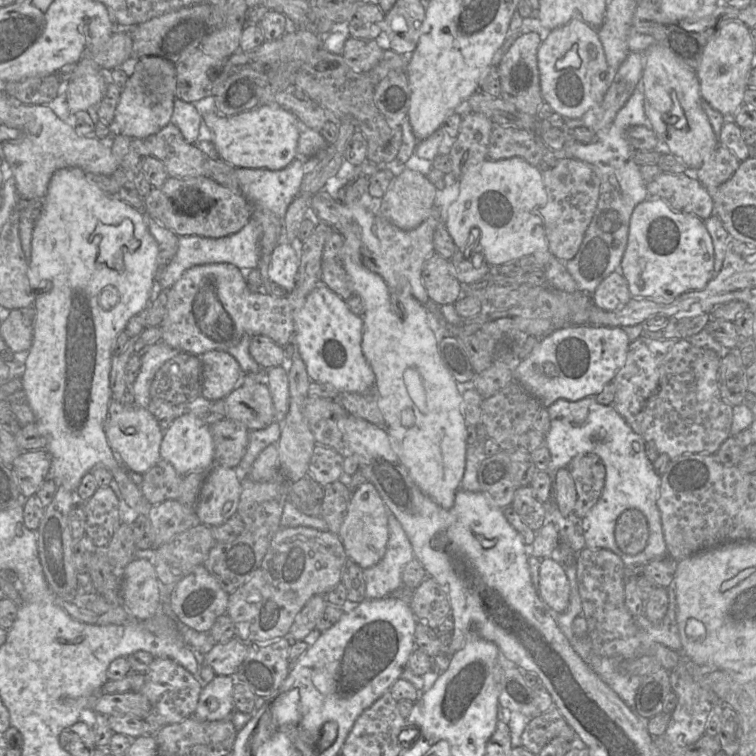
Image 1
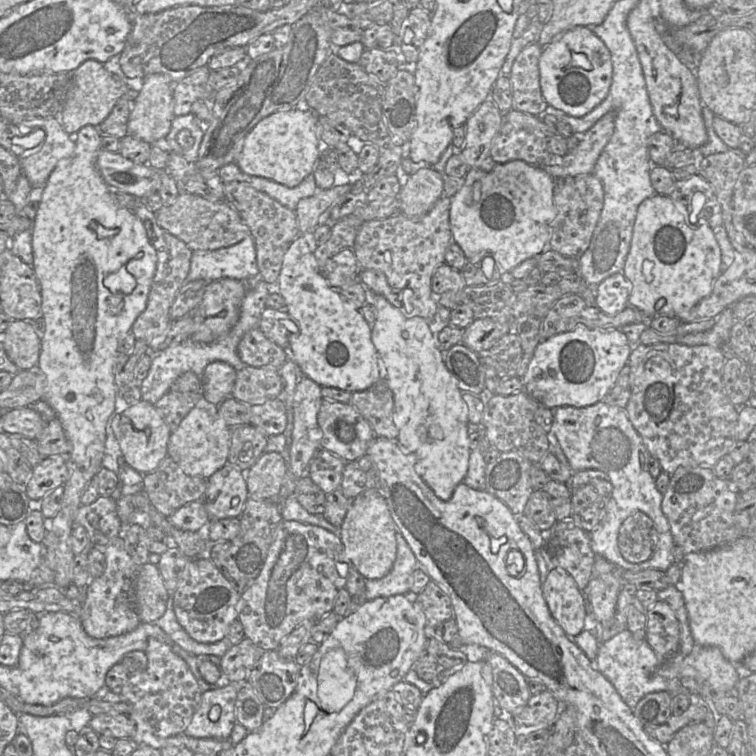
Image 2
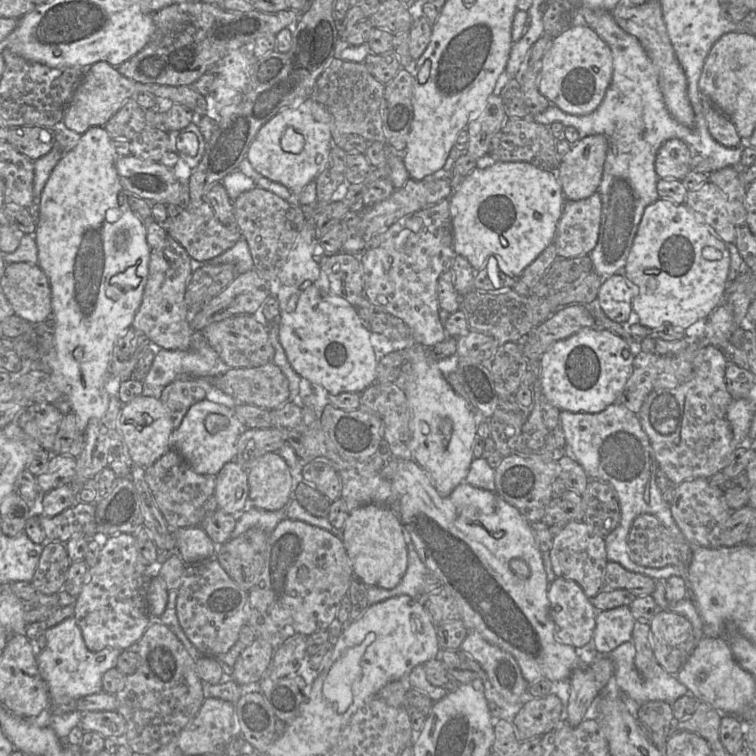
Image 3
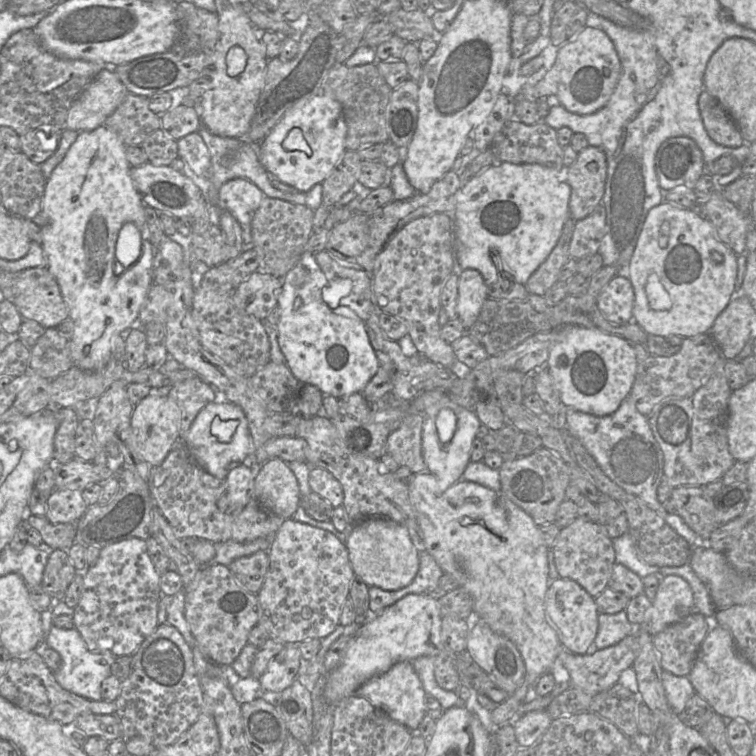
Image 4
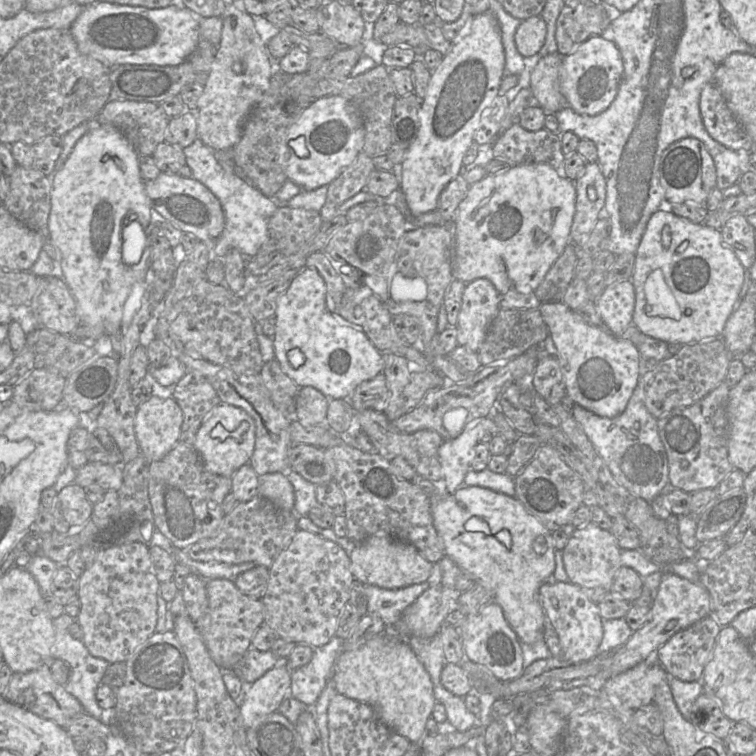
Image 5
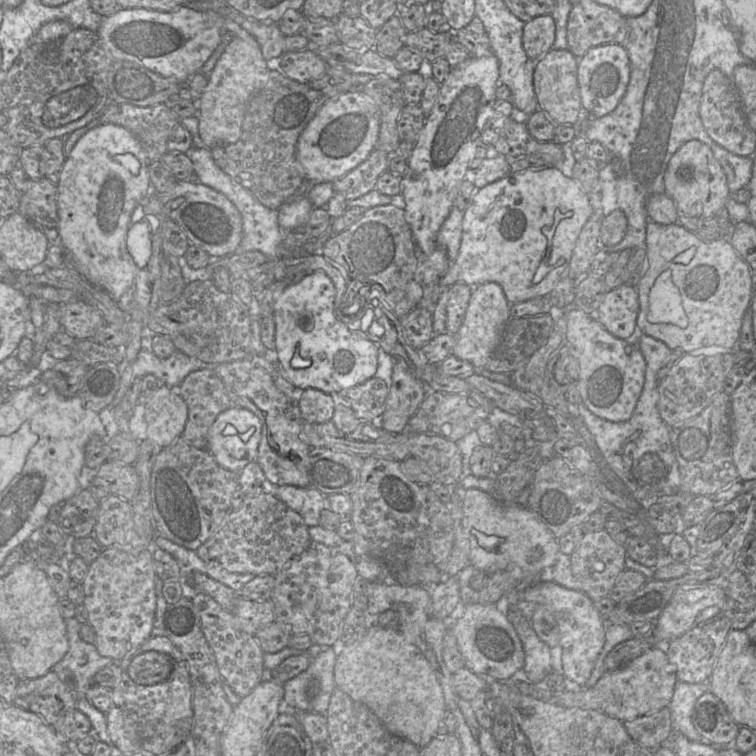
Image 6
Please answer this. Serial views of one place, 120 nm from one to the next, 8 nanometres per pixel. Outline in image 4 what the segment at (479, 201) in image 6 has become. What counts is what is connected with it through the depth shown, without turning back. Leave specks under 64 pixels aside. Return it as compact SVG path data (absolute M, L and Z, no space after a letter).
M496 162L479 174L473 175L456 193L456 206L452 214L455 230L455 257L459 268L477 270L486 285L499 284L503 291L507 291L512 283L507 278L501 279L497 271L492 260L492 253L497 252L503 263L509 266L514 281L525 285L557 244L569 217L570 195L569 184L557 170L538 163Z

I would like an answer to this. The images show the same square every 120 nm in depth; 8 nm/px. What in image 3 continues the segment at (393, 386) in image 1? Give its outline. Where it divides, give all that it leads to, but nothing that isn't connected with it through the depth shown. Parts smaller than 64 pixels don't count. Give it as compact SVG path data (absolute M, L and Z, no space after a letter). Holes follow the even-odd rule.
M415 343L401 352L403 366L394 383L403 390L410 407L412 460L429 475L437 493L442 498L446 498L460 483L465 482L474 459L473 441L477 435L476 429L485 419L478 409L476 413L471 411L464 399L454 392L437 368L437 361L427 355L427 349L424 346ZM444 418L452 421L450 437L444 437L439 429L440 422Z

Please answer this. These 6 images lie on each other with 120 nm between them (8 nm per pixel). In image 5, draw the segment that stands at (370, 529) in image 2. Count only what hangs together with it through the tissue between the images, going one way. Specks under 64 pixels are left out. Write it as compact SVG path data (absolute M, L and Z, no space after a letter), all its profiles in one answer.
M375 534L356 544L350 554L351 572L356 581L383 589L405 589L428 581L433 564L411 544L393 539L387 534Z

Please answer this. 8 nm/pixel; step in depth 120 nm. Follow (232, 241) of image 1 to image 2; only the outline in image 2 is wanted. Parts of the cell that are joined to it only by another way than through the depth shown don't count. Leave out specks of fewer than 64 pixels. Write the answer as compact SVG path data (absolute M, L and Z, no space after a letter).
M250 234L229 247L193 251L187 281L210 282L221 278L246 281L259 276L255 242Z

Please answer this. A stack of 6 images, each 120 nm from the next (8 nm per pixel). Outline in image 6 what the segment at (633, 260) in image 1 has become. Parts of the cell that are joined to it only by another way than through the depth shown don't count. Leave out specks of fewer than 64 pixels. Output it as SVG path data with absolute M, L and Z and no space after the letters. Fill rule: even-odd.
M649 220L646 226L645 250L646 270L637 285L640 303L637 317L639 333L661 341L670 350L681 350L684 353L709 346L720 346L728 351L740 350L740 330L743 317L750 309L754 284L748 265L728 238L716 238L704 243L679 223L661 225ZM691 247L695 247L696 252L688 264L675 262L677 255Z

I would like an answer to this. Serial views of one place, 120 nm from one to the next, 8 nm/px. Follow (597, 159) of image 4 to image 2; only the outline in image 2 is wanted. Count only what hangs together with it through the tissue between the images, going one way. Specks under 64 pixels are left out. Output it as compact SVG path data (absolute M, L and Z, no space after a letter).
M615 112L602 116L588 131L583 133L583 140L570 149L562 158L562 163L543 166L553 179L564 179L582 174L593 174L596 161L608 143L614 128Z

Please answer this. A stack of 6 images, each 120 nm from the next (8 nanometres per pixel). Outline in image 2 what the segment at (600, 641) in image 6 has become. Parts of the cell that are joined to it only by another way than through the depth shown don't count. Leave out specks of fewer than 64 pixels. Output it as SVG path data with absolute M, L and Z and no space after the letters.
M551 568L542 591L552 617L569 637L577 636L591 624L591 611L589 614L586 611L587 600L568 573L561 569Z

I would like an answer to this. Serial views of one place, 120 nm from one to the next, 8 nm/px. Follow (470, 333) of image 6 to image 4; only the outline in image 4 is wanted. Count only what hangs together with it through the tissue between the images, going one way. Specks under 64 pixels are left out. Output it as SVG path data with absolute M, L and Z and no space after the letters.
M474 269L460 271L456 313L465 330L474 324L488 297L487 285L479 271Z

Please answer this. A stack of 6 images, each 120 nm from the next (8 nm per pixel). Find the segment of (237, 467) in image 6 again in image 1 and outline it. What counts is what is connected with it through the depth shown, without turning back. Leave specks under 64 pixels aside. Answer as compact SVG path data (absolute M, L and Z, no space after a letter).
M183 413L164 430L160 456L180 475L208 472L215 466L210 425L190 413Z

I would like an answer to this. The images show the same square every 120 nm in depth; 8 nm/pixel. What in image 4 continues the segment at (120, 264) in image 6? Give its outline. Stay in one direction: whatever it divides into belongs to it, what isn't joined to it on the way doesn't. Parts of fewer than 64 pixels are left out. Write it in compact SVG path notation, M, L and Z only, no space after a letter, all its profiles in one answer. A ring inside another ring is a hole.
M106 126L79 133L63 160L52 171L46 182L42 200L42 214L48 223L41 228L42 248L47 268L56 279L68 308L72 325L70 350L75 366L83 370L103 367L112 359L112 343L126 329L137 326L138 314L150 284L155 249L149 238L145 221L145 204L131 177L131 166L126 158L126 145L117 133ZM131 222L141 234L140 257L133 265L122 267L115 257L121 227Z

